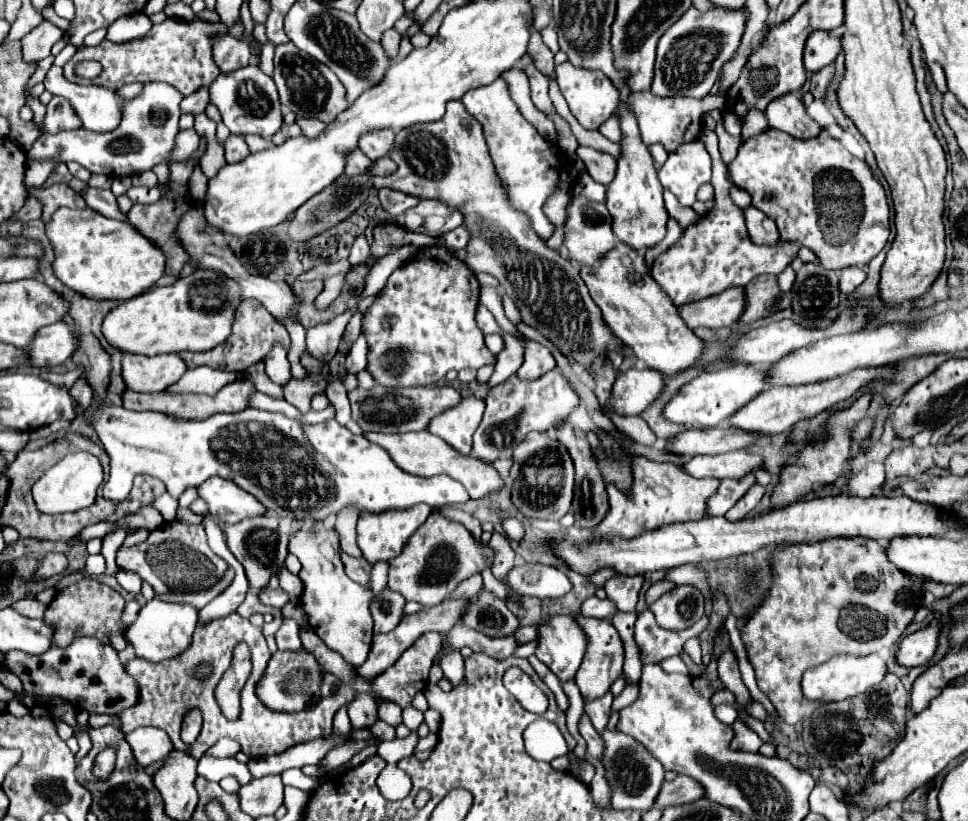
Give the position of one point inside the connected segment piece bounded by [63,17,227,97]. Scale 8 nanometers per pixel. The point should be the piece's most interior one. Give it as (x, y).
(178, 52)

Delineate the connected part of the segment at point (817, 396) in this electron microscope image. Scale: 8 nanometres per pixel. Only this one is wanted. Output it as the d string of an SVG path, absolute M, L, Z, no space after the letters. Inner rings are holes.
M873 367L873 369L855 369L849 375L841 375L835 379L811 383L811 385L793 385L793 387L771 387L767 393L759 393L759 397L751 399L739 413L731 417L733 427L739 427L749 433L765 433L765 435L781 435L789 427L793 427L797 421L811 419L819 415L825 409L831 409L837 403L847 401L851 395L855 395L861 387L869 385L875 379L893 379L895 367Z

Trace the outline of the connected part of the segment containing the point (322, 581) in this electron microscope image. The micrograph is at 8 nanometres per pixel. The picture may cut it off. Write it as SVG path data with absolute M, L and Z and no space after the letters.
M315 523L309 531L297 531L289 543L289 551L297 555L303 565L299 571L299 579L303 581L301 607L309 617L309 625L331 651L337 651L349 665L359 667L367 659L373 635L373 621L367 605L371 597L375 597L387 585L388 562L373 565L374 580L370 581L371 587L351 581L345 575L343 563L339 559L339 535L335 529L325 529L323 523Z

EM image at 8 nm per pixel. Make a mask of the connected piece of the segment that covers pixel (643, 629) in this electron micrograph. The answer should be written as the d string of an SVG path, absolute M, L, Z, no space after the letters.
M649 609L639 613L637 623L635 623L635 641L641 651L641 661L647 663L659 663L667 659L669 655L681 653L683 643L689 637L699 637L707 625L709 625L709 615L703 617L689 627L683 630L683 633L671 633L670 630L659 629L655 617Z

